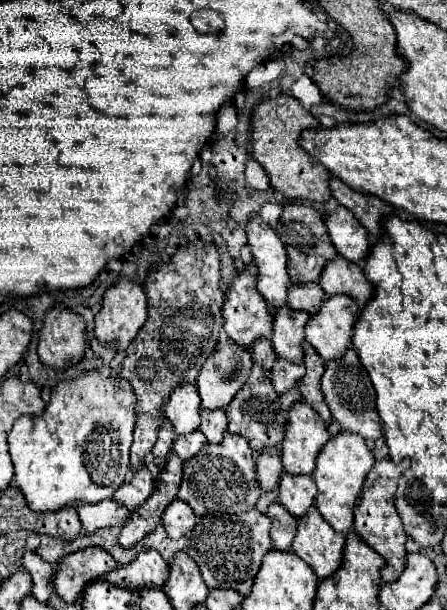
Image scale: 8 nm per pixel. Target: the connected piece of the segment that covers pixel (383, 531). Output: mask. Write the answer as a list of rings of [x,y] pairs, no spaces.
[[[405,458],[400,463],[394,464],[392,460],[382,460],[376,462],[374,468],[370,470],[364,488],[362,488],[362,496],[356,502],[354,508],[354,532],[372,548],[376,550],[384,560],[386,560],[386,568],[380,570],[382,574],[382,582],[396,582],[398,576],[402,574],[402,570],[406,568],[406,548],[404,542],[408,540],[404,528],[402,528],[402,520],[394,508],[394,492],[398,486],[398,478],[410,467],[410,459]]]

